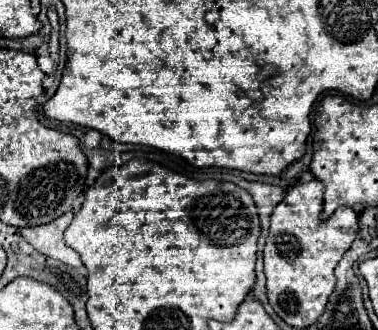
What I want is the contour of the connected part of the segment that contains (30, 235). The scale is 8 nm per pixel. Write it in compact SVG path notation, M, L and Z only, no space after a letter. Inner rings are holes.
M69 211L51 223L45 223L39 227L23 227L23 229L19 229L19 233L23 235L23 239L27 243L31 243L43 255L49 255L61 263L71 265L71 267L79 267L81 259L77 255L77 251L69 249L63 241L63 231L71 223L71 219L73 219L73 213Z

